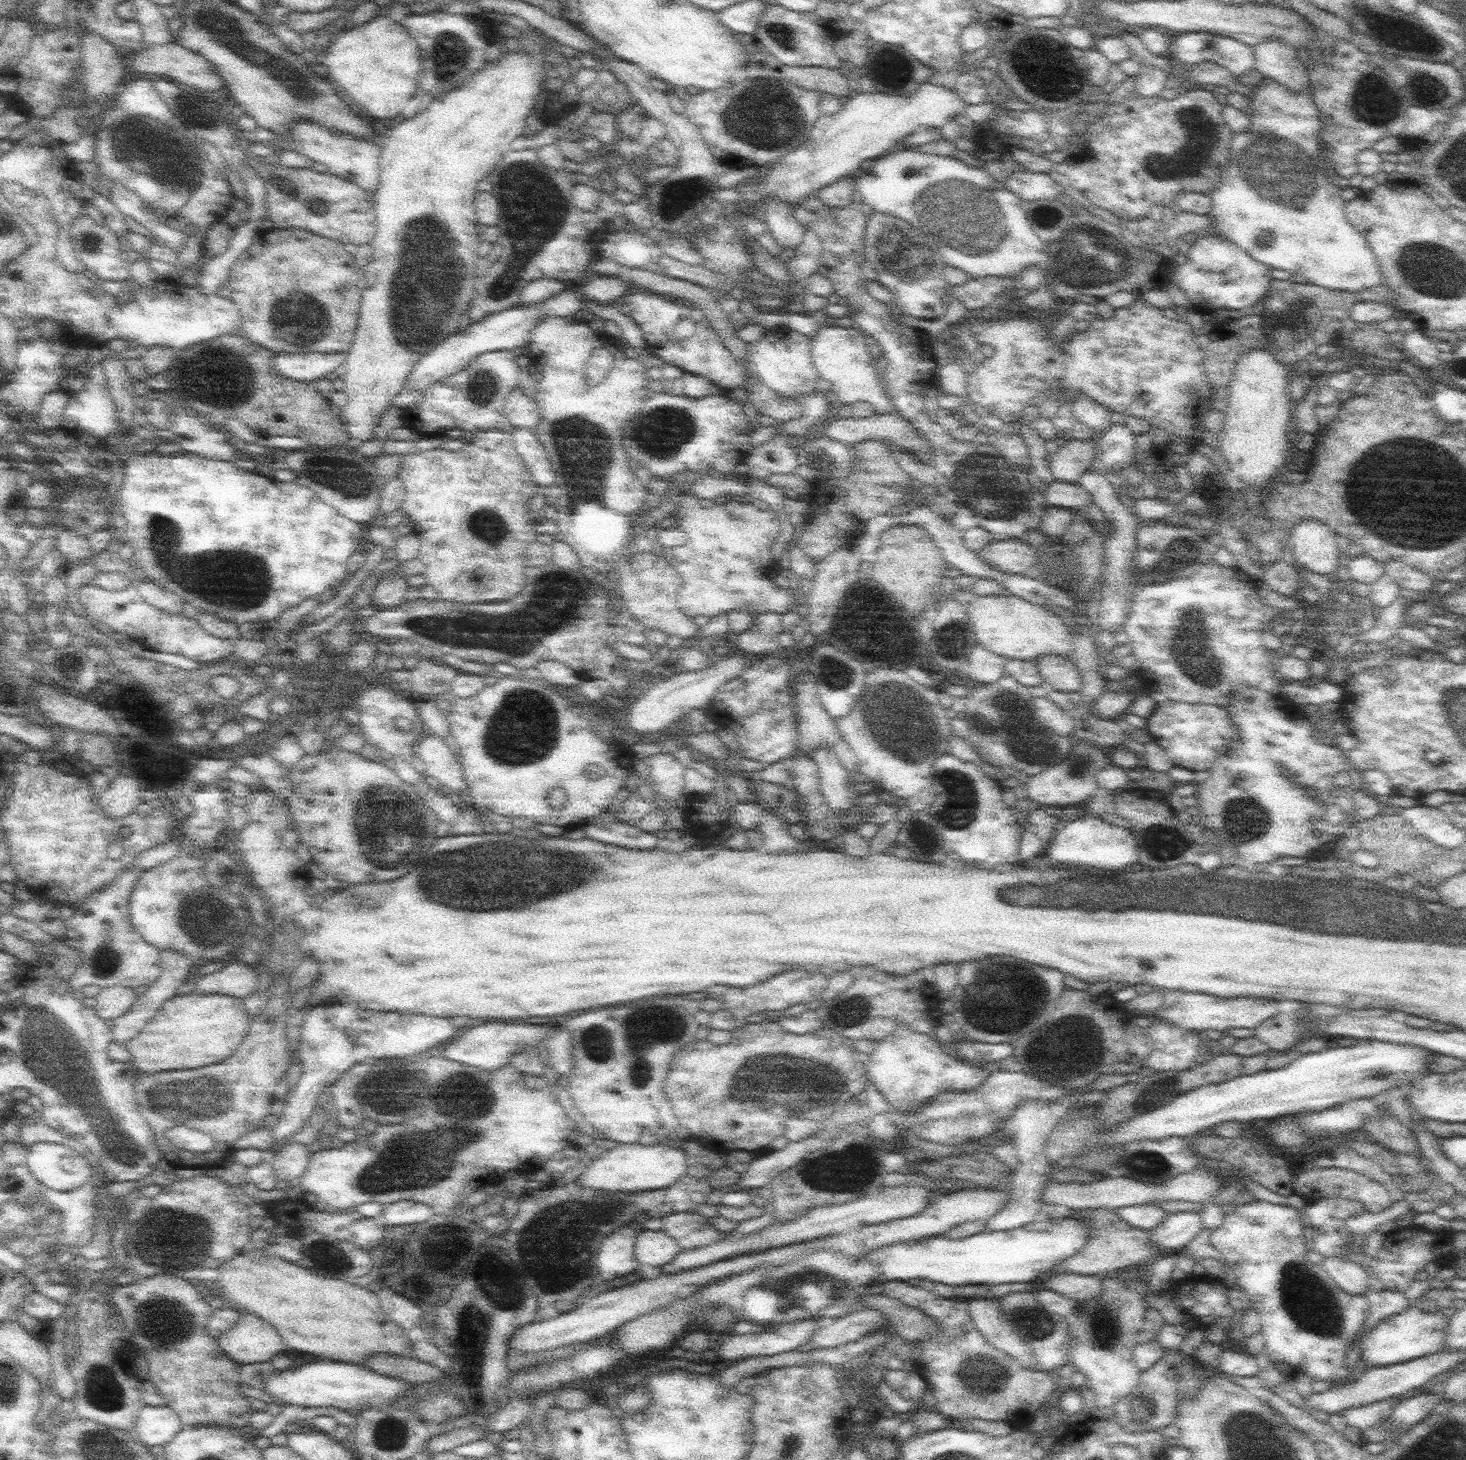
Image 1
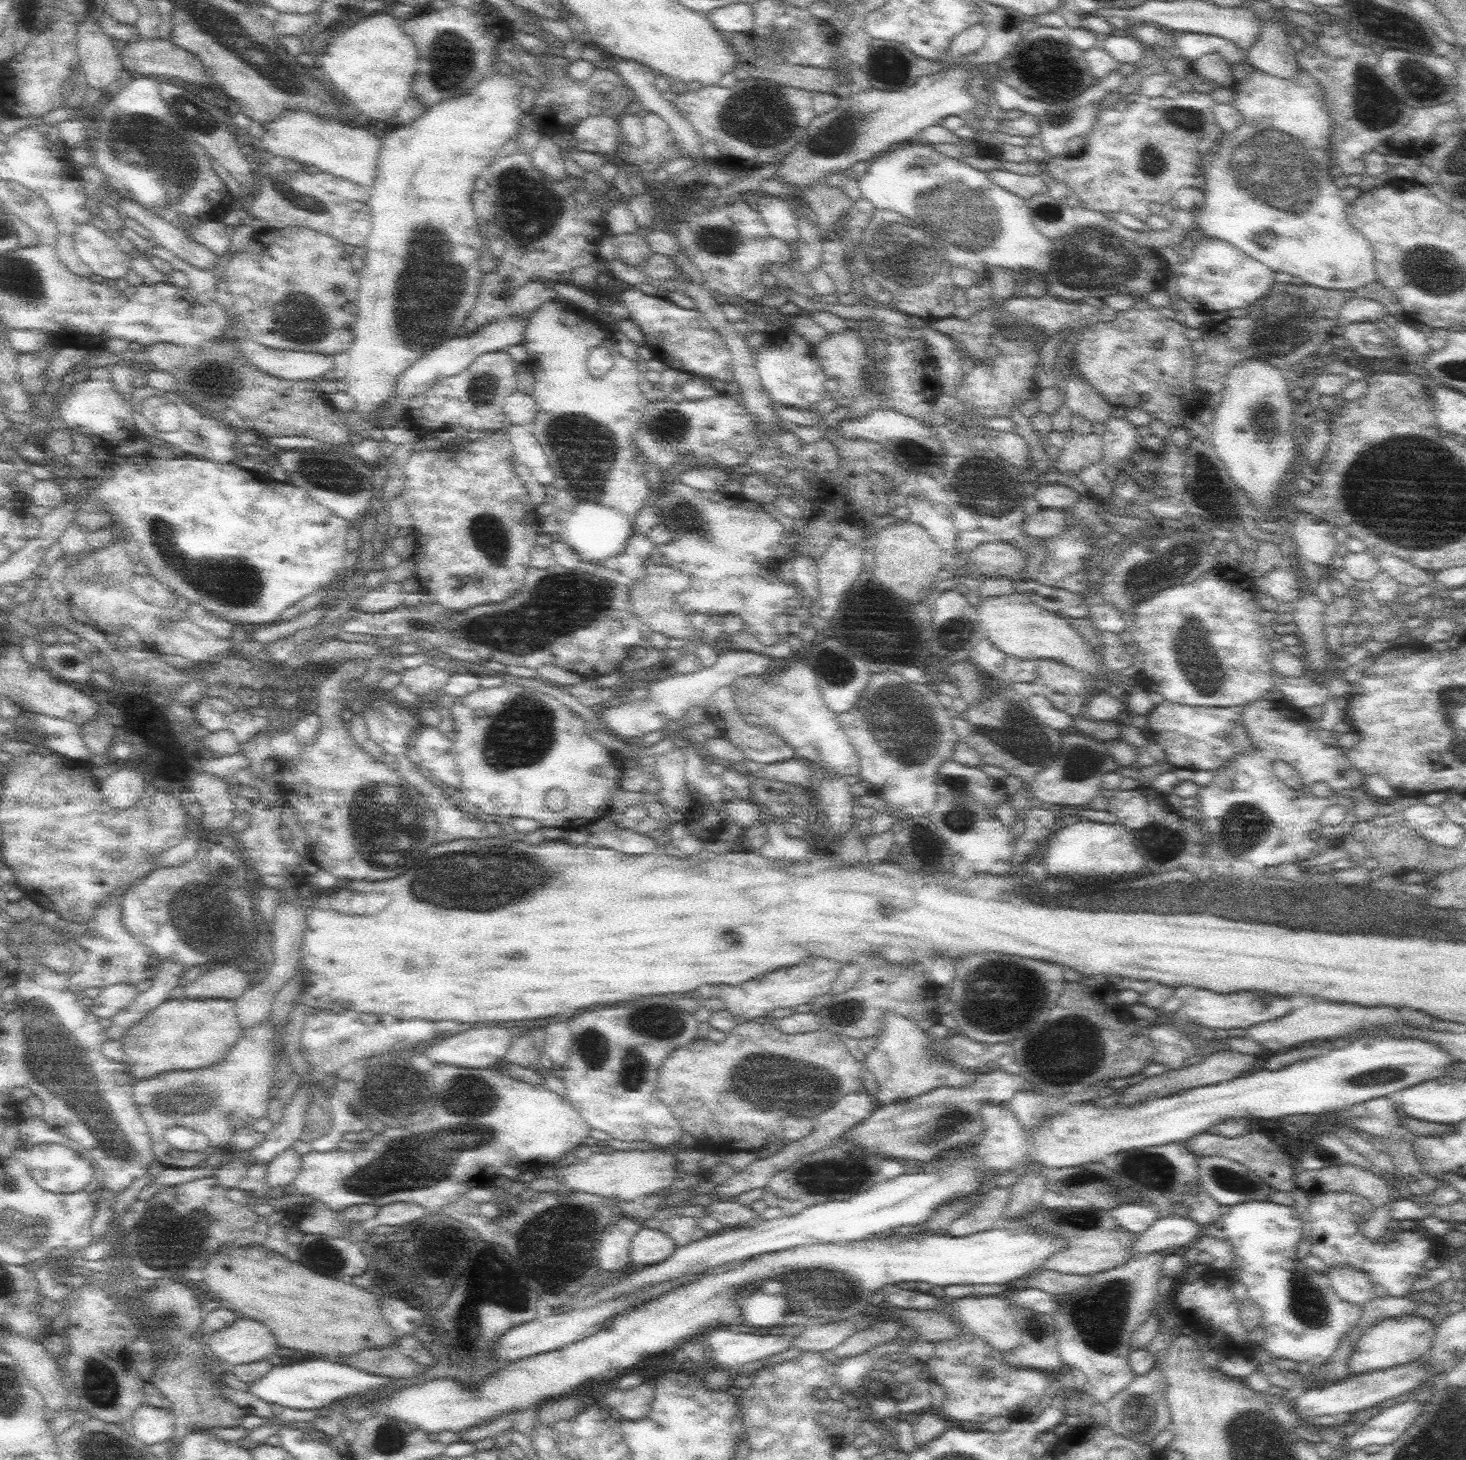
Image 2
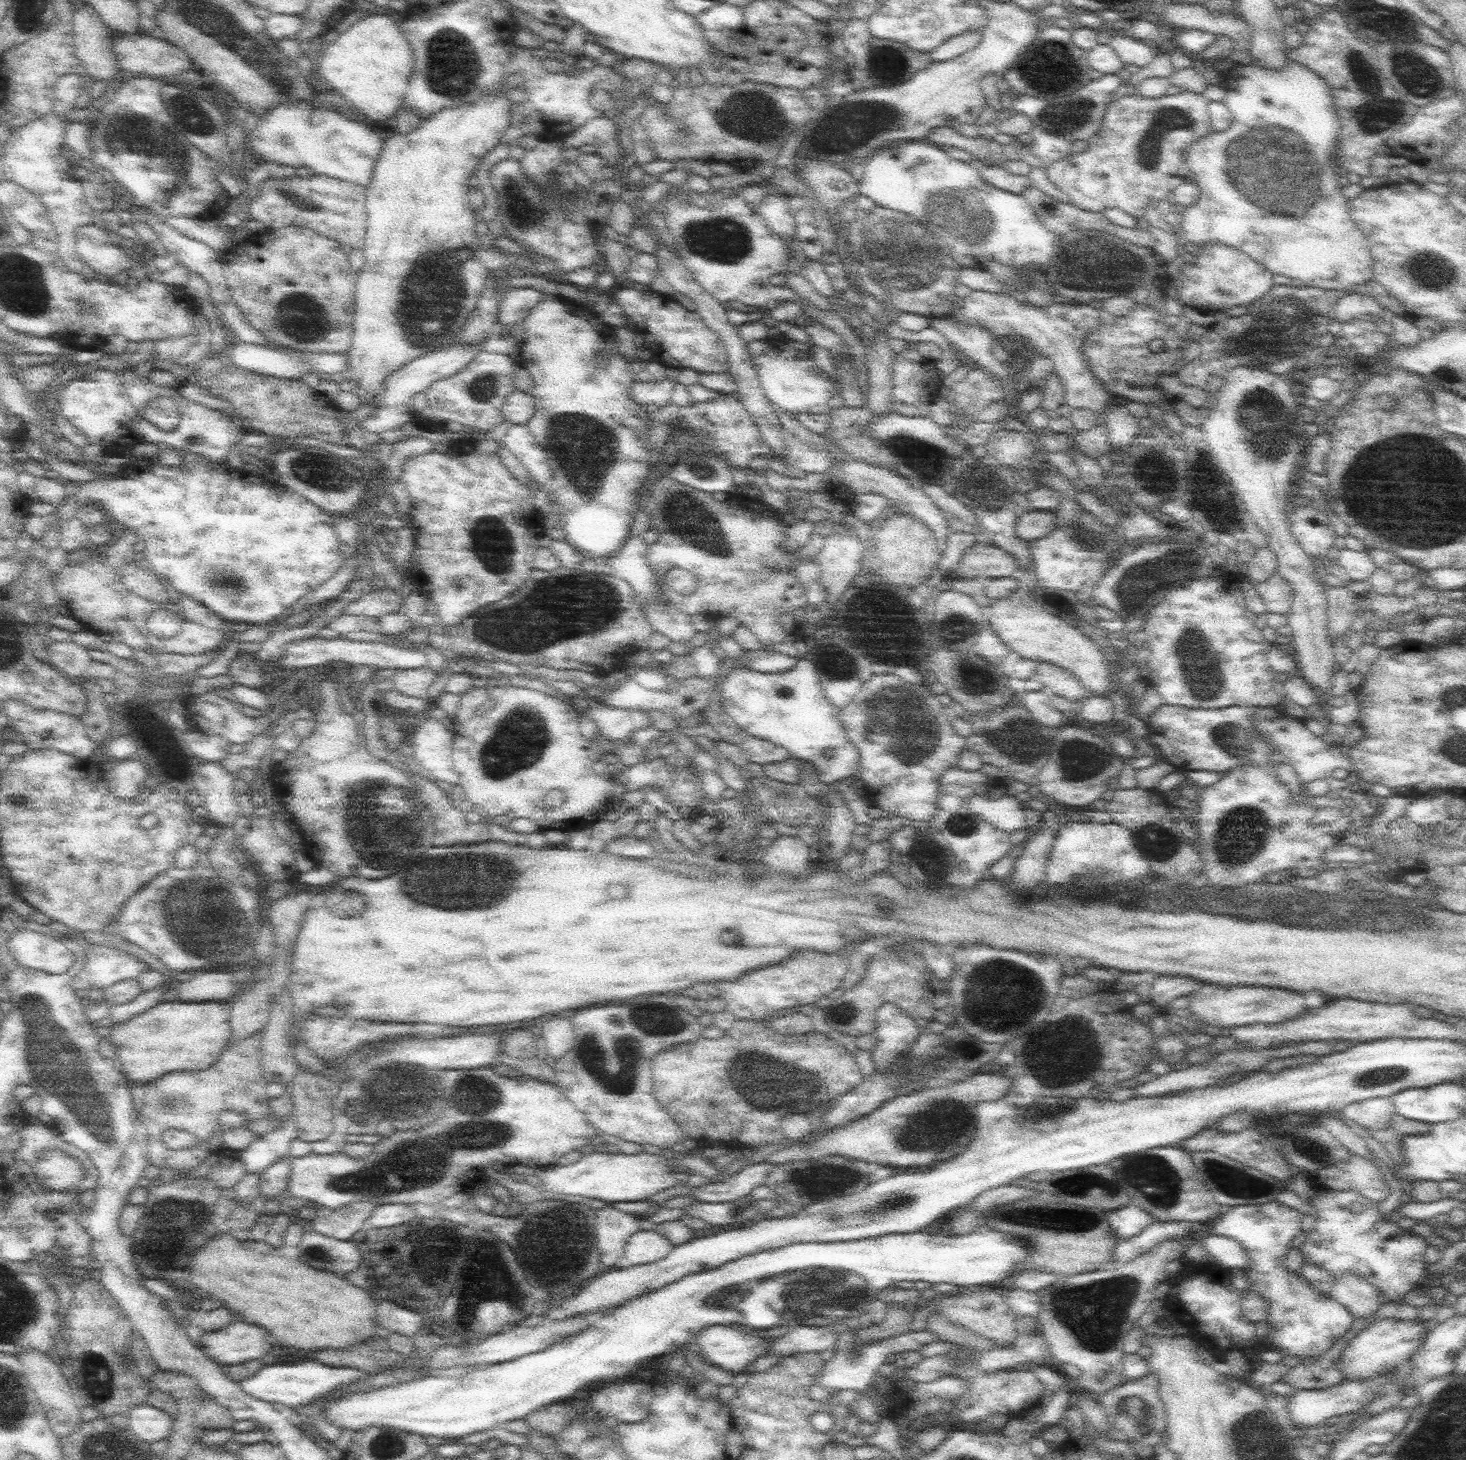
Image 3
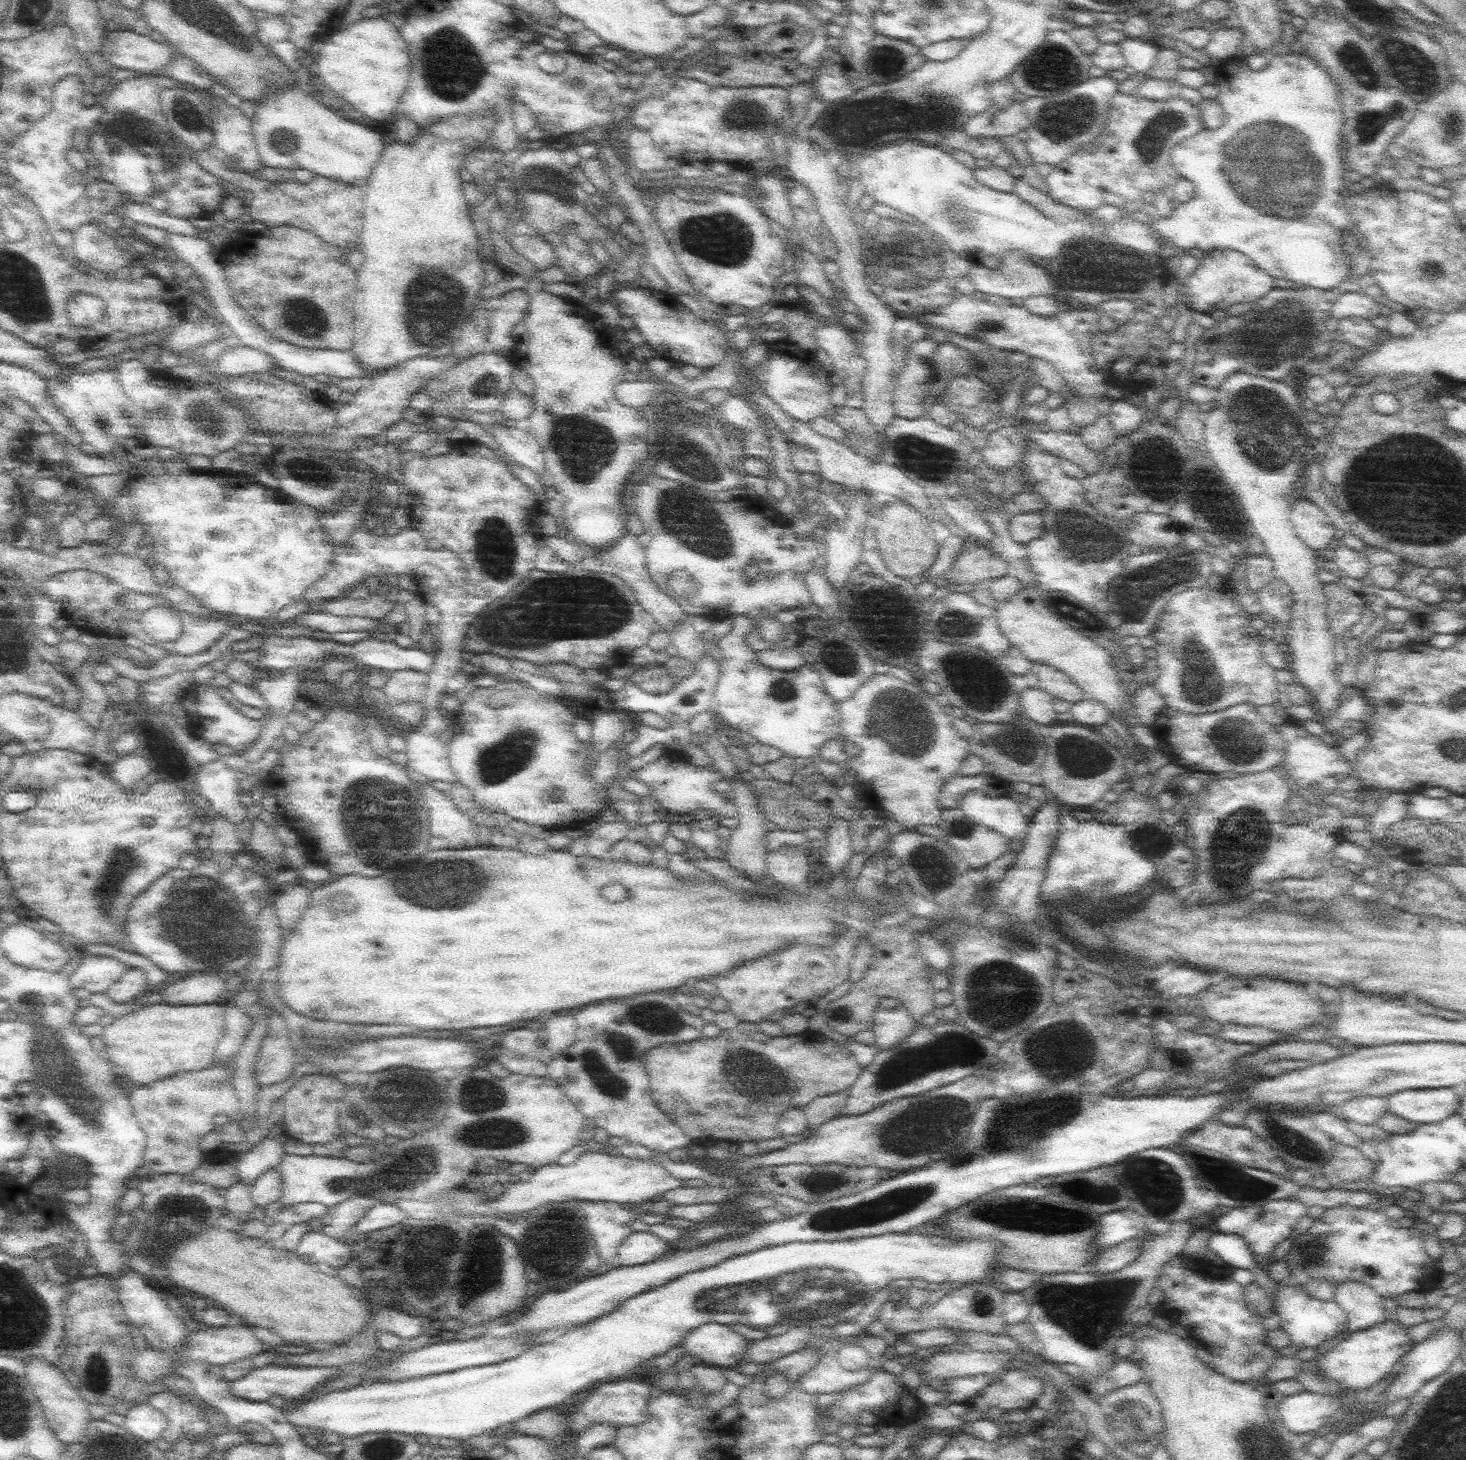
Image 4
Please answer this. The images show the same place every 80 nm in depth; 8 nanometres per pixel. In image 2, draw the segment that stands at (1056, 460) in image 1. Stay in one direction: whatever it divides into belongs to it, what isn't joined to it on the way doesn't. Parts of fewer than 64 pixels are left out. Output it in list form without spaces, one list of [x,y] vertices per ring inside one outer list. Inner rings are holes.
[[[1093,432],[1086,436],[1070,433],[1054,465],[1058,472],[1066,476],[1078,476],[1083,468],[1101,462],[1102,453],[1103,435]]]

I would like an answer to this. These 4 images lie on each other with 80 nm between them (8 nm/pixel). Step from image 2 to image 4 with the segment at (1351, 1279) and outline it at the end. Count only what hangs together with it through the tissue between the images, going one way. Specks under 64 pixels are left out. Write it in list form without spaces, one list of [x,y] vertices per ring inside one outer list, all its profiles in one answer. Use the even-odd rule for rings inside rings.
[[[1344,1281],[1335,1288],[1335,1299],[1348,1315],[1347,1334],[1376,1326],[1386,1320],[1383,1296],[1365,1282]]]

